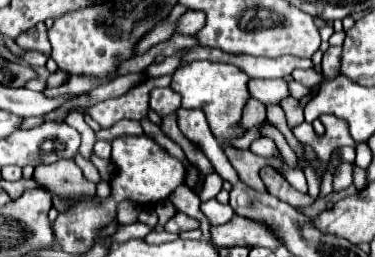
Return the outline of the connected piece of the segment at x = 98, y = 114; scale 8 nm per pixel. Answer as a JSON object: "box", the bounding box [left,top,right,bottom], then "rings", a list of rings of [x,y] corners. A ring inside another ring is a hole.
{"box":[73,75,172,129],"rings":[[[165,75],[158,78],[150,78],[143,85],[131,89],[127,95],[99,101],[89,108],[75,107],[73,110],[87,111],[103,129],[115,125],[121,119],[133,119],[141,121],[149,113],[149,93],[156,87],[168,87],[171,84],[172,75]]]}

